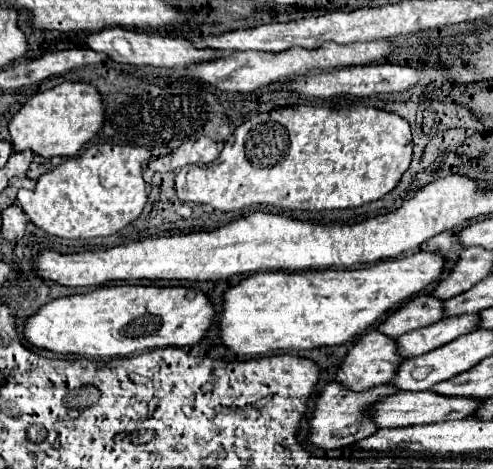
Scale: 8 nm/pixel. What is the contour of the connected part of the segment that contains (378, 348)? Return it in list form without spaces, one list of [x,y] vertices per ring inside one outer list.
[[[371,330],[345,356],[345,360],[343,360],[343,364],[341,364],[339,372],[337,372],[337,382],[343,382],[343,386],[347,386],[347,388],[351,388],[355,392],[363,392],[363,390],[367,390],[371,386],[391,382],[391,378],[395,378],[395,370],[399,370],[401,362],[405,362],[405,358],[399,356],[397,340],[387,338],[379,330]]]

